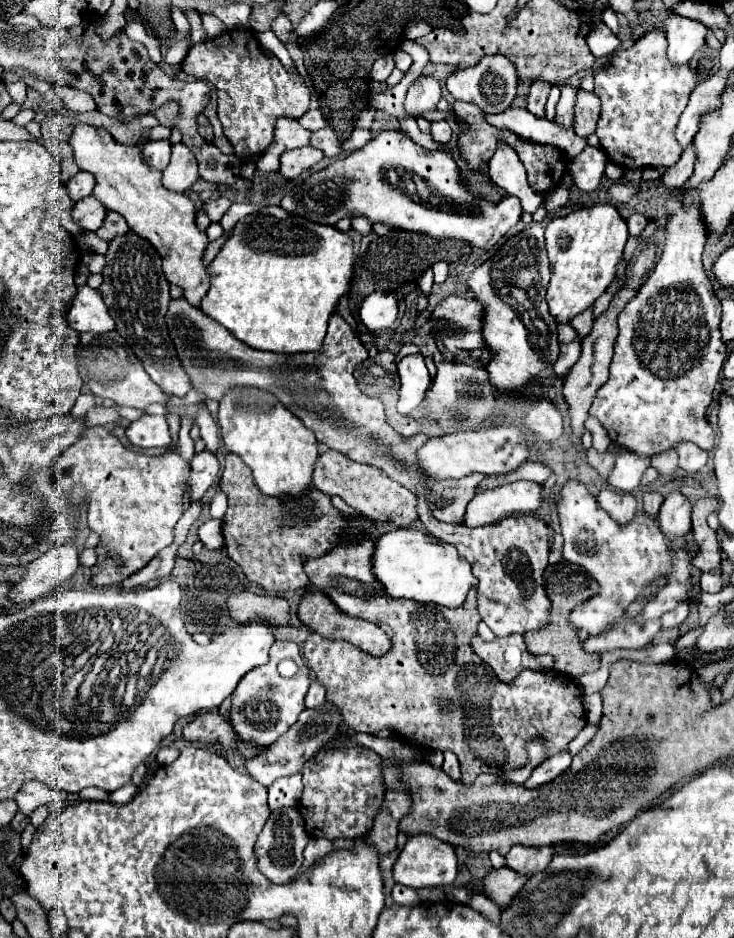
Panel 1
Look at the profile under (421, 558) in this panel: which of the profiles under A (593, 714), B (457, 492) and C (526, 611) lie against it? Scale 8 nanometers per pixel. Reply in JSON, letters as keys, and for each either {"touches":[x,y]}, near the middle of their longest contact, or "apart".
{"A":"apart","B":"apart","C":{"touches":[448,543]}}

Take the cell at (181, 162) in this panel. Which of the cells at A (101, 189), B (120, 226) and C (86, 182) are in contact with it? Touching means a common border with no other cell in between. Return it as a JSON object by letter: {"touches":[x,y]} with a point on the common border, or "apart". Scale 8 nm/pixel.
{"A":{"touches":[169,189]},"B":"apart","C":"apart"}

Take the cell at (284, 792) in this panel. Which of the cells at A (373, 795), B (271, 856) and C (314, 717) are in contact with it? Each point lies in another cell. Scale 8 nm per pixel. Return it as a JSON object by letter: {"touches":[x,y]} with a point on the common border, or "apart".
{"A":{"touches":[302,790]},"B":{"touches":[284,807]},"C":{"touches":[284,776]}}

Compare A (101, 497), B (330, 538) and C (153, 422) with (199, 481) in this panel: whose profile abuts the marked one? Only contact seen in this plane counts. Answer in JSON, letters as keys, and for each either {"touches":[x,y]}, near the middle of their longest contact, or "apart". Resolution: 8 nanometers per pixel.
{"A":{"touches":[187,483]},"B":{"touches":[219,473]},"C":"apart"}

